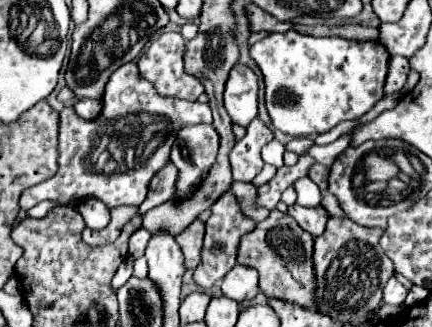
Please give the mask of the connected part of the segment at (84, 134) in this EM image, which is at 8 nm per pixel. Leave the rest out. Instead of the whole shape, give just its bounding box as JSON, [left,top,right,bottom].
[21,62,211,208]

